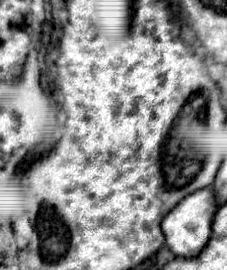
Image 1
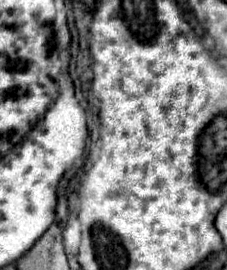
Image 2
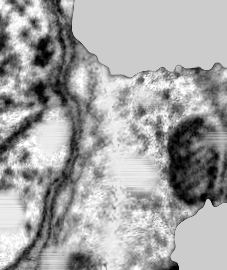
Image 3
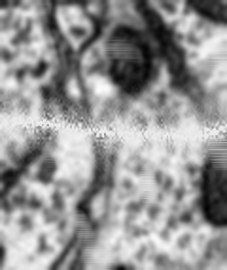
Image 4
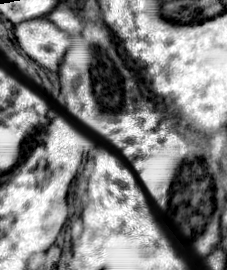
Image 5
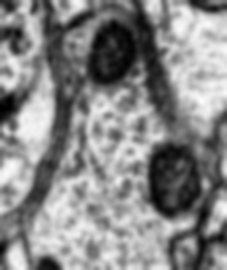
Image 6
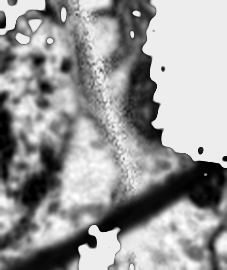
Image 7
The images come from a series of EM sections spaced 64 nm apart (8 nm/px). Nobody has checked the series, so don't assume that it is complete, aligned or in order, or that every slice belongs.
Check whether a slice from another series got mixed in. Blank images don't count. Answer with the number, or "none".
none

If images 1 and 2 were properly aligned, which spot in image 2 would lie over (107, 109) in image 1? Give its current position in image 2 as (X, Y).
(138, 110)

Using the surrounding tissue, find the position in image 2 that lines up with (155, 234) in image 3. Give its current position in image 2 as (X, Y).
(180, 239)

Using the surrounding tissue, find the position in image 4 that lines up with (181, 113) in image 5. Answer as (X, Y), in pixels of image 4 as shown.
(201, 106)

